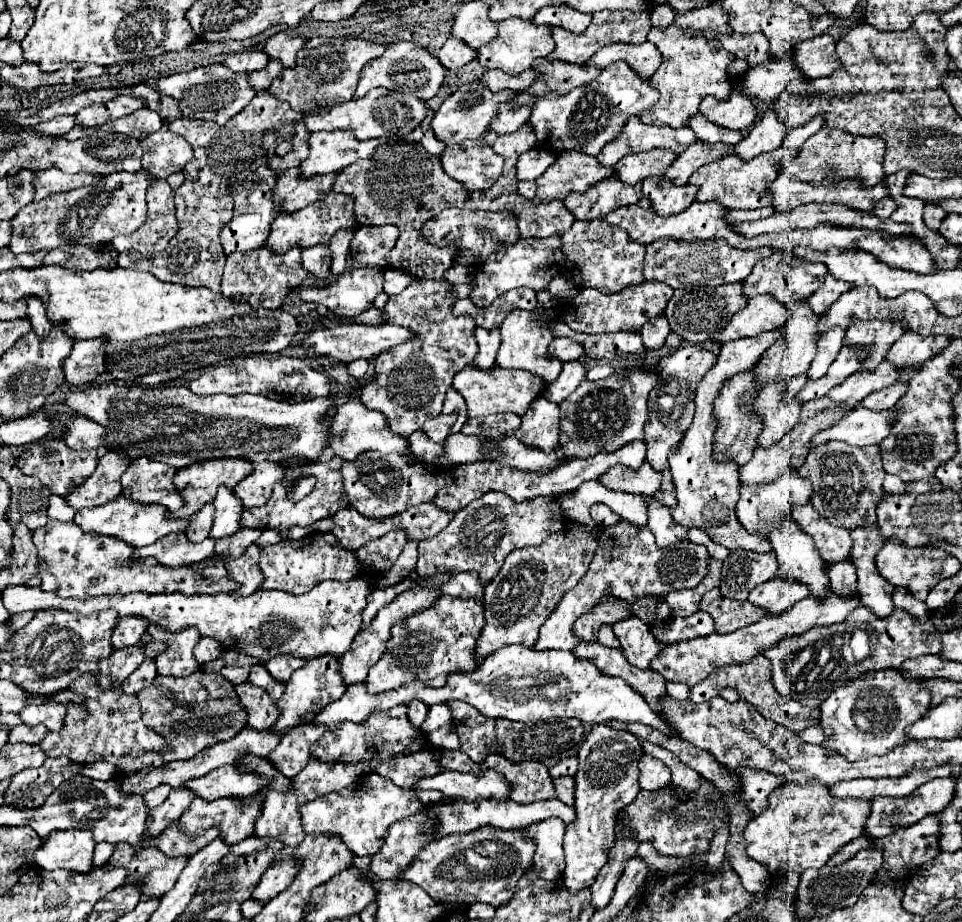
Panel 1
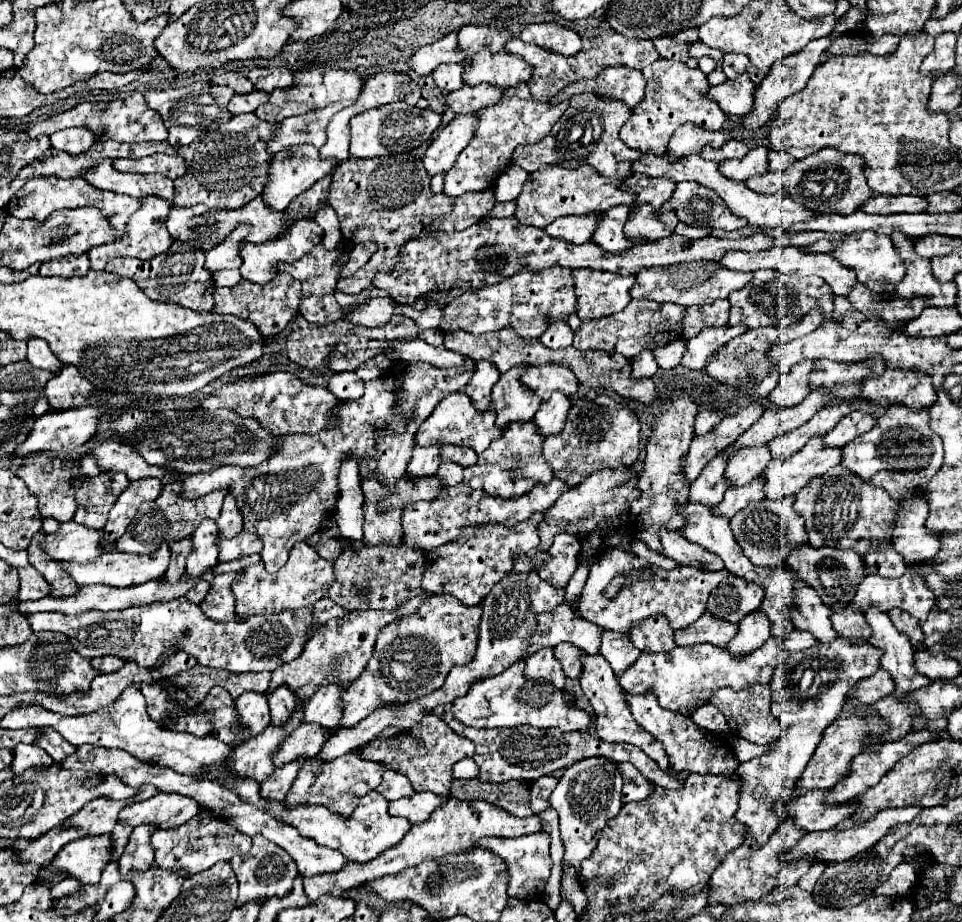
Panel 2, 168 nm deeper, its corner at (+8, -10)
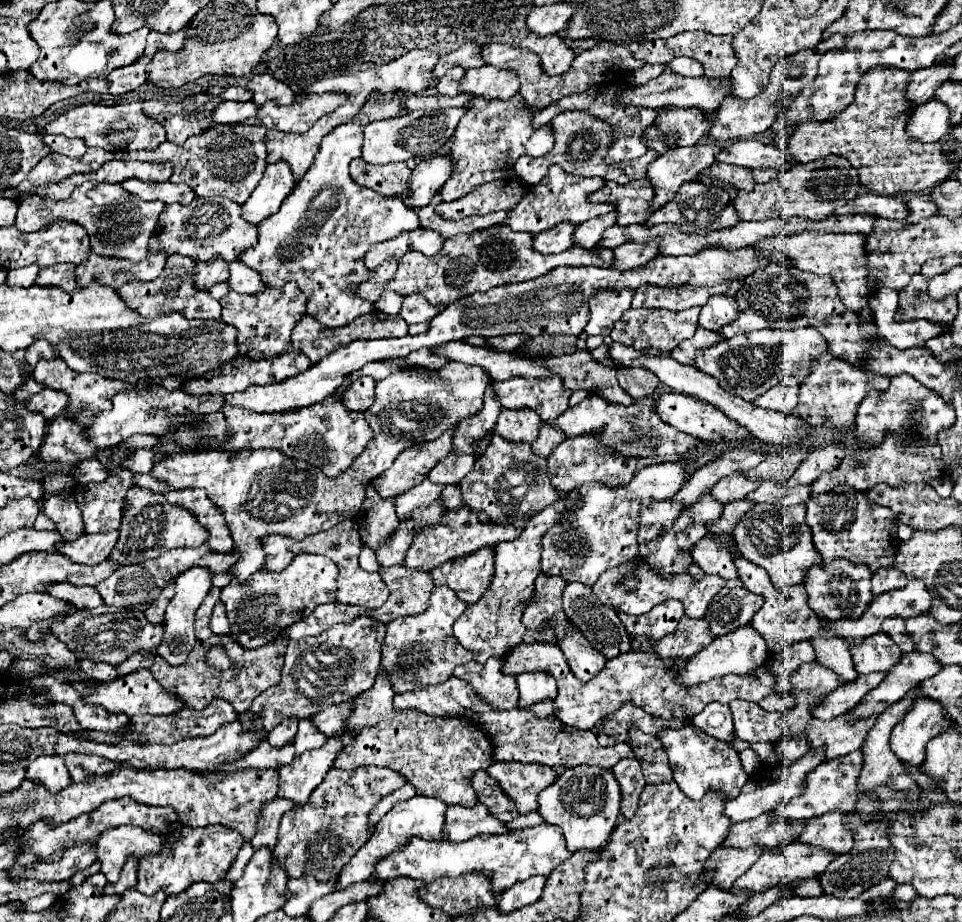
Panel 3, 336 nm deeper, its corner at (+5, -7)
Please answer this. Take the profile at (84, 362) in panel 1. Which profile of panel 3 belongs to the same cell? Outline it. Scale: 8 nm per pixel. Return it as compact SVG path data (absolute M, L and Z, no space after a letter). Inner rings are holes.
M45 388L45 390L41 390L41 394L35 394L29 400L29 408L41 412L47 420L51 420L51 418L55 418L57 414L61 414L65 410L67 402L69 402L69 398L63 390Z

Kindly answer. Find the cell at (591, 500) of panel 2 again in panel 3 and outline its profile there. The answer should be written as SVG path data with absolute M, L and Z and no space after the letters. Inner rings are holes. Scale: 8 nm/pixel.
M577 488L561 496L553 506L547 506L545 510L531 516L527 522L523 534L515 540L501 542L495 548L495 576L487 592L481 596L481 600L465 610L465 614L455 622L453 632L461 646L473 650L473 656L477 662L485 662L491 656L505 656L513 646L521 642L521 636L525 632L525 626L521 622L523 606L521 602L529 596L533 596L535 590L535 578L541 570L541 540L547 534L549 528L555 526L555 522L561 522L565 512L577 510Z

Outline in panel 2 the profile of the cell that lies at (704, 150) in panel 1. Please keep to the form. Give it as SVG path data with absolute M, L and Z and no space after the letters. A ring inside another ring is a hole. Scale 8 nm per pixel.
M638 173L628 177L624 181L624 187L634 191L634 195L636 195L634 207L650 203L652 209L660 209L660 205L666 199L670 199L670 195L674 191L674 183L670 183L670 179L666 179L666 177L654 179L654 177L646 177L646 175L640 175L640 179L638 179Z

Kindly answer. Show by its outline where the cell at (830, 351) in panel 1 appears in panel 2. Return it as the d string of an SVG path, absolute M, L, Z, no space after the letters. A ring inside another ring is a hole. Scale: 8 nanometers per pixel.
M812 361L798 363L790 369L788 375L784 375L778 385L770 391L768 401L778 409L790 409L806 399L810 389L806 389L806 377L810 377L810 369L814 367Z

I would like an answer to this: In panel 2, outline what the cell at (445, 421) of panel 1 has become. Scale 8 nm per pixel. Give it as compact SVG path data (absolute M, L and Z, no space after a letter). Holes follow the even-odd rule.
M434 445L430 449L414 449L412 459L408 463L408 475L410 479L418 477L432 477L438 473L440 461L438 461L438 449Z

